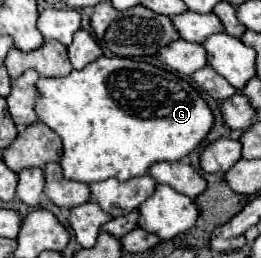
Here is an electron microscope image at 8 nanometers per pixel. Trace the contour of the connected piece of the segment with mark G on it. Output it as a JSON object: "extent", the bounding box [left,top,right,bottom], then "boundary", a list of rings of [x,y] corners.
{"extent":[36,57,214,183],"boundary":[[[100,57],[84,67],[84,71],[72,71],[66,77],[40,77],[36,87],[40,91],[36,103],[38,119],[54,129],[64,143],[60,161],[64,177],[80,183],[96,183],[110,177],[128,181],[144,175],[148,167],[158,161],[180,161],[206,139],[214,125],[208,103],[188,79],[128,57]]]}

